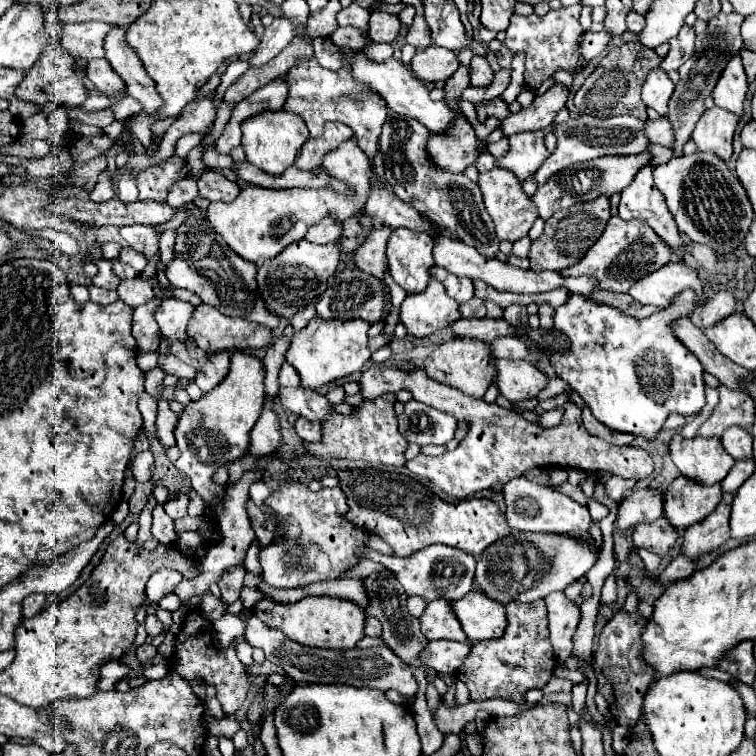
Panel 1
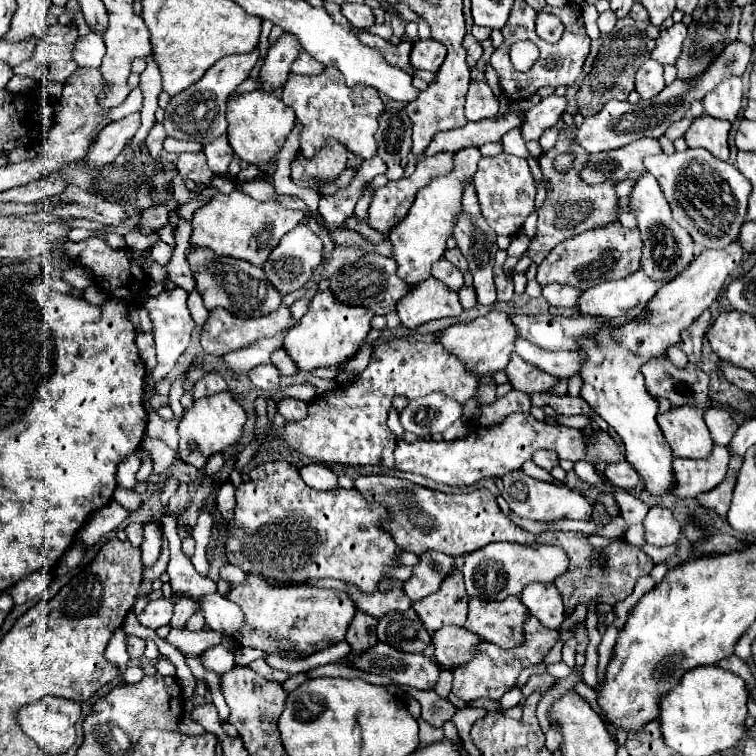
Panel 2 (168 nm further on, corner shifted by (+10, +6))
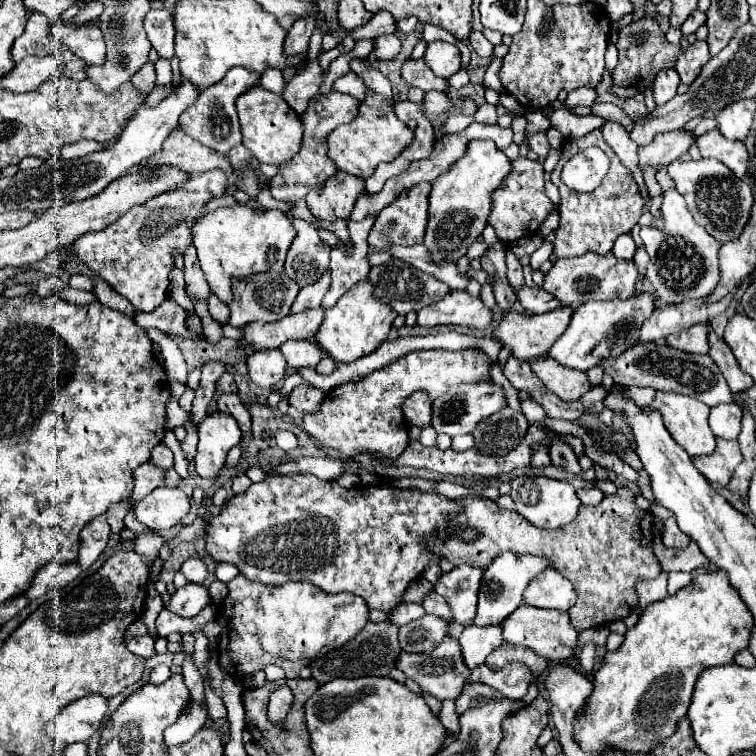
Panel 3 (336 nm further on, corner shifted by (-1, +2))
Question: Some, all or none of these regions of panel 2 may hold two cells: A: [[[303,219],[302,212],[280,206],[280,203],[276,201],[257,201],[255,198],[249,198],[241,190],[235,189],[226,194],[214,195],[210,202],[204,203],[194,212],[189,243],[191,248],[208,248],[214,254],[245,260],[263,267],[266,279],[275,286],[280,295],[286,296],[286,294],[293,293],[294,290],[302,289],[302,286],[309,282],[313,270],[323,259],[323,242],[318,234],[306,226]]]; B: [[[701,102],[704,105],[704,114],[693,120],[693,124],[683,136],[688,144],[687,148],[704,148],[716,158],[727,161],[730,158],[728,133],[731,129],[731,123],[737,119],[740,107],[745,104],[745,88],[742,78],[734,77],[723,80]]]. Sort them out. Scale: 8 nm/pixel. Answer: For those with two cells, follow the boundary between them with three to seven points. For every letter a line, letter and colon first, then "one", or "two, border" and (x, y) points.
A: two, border (303, 222), (282, 238), (269, 253), (263, 266)
B: two, border (704, 113), (717, 119), (727, 120), (730, 123)

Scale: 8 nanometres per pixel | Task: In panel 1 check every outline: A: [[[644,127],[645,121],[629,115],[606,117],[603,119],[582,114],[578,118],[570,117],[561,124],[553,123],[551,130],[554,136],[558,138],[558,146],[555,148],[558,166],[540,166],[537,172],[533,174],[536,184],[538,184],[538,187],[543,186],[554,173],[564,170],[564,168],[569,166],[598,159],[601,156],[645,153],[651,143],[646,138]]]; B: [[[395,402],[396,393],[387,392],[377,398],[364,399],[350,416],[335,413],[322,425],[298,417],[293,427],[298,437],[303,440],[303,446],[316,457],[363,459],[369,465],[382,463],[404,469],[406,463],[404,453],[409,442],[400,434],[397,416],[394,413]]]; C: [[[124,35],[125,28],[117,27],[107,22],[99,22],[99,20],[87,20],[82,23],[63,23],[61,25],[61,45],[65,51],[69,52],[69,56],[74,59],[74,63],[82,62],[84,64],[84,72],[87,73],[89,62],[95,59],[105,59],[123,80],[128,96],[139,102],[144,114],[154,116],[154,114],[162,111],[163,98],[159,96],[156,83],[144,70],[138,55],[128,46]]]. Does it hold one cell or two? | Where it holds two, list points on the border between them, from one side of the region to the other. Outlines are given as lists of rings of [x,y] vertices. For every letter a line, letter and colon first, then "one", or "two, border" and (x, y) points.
A: one
B: two, border (321, 425), (321, 434), (317, 440), (314, 442), (303, 442)
C: two, border (115, 27), (105, 36), (103, 41), (105, 58)

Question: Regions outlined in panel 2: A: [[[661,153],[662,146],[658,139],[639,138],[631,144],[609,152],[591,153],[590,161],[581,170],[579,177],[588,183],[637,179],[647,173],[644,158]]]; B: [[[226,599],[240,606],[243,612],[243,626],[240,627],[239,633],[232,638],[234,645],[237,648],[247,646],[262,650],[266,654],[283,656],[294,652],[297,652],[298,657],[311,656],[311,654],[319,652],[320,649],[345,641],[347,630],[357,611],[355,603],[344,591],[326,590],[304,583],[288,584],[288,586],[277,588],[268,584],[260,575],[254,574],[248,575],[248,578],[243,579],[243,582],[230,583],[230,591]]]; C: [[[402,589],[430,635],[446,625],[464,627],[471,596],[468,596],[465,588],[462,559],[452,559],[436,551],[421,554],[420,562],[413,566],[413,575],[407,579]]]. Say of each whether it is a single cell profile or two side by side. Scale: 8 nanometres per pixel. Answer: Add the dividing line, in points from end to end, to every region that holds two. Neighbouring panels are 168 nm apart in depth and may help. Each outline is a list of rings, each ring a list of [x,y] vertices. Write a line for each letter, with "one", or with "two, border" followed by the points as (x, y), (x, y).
A: one
B: one
C: two, border (457, 559), (455, 561), (456, 564), (446, 574), (439, 587), (413, 604)

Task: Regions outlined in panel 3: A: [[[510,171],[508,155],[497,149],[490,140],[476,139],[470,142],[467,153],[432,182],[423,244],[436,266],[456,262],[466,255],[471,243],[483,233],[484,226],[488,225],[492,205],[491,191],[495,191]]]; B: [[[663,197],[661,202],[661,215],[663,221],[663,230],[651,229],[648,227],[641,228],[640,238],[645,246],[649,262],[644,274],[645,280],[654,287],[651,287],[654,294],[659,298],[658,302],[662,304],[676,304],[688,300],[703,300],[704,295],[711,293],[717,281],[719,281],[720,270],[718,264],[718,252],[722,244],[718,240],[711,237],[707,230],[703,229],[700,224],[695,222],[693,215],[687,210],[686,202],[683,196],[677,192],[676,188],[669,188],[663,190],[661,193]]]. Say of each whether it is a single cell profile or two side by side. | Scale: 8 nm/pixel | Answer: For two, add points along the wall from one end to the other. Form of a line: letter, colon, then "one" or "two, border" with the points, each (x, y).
A: one
B: one

